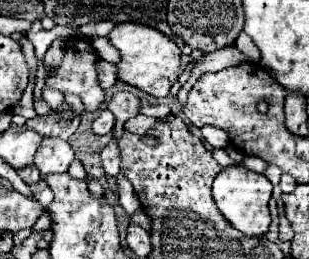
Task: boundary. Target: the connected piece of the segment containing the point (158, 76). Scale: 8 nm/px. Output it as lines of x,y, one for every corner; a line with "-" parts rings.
119,23
113,27
107,39
119,51
119,63
117,63
119,81
129,83
153,97
165,97
169,93
171,85
179,77
181,67
181,51
173,43
173,39
161,35
161,31
155,31
153,27
139,23

